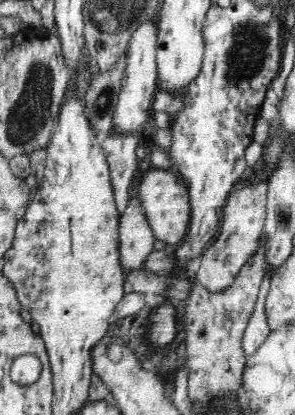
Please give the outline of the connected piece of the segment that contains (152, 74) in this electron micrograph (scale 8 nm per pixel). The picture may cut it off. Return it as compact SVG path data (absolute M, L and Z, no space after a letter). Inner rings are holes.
M152 19L141 24L136 32L132 35L129 44L126 46L125 59L127 59L127 66L125 66L125 76L121 91L119 92L117 105L113 111L112 123L107 134L113 132L120 132L120 134L139 134L141 136L147 120L149 120L149 108L151 102L154 101L154 95L157 93L157 36L158 24L157 20Z

